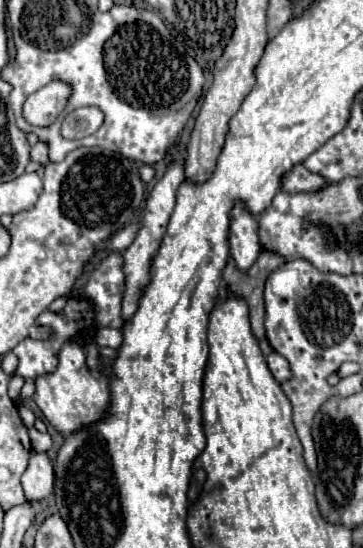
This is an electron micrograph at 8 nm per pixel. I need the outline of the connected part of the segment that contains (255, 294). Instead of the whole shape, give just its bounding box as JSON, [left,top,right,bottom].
[223,249,287,339]

